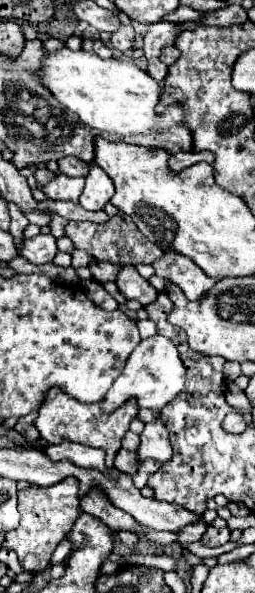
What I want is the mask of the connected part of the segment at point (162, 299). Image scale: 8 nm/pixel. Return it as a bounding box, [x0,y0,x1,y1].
[146,293,176,339]

